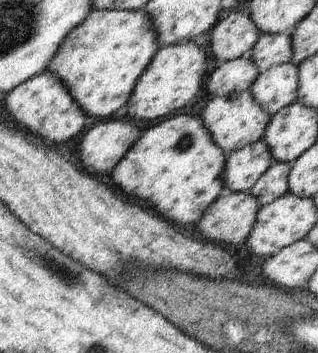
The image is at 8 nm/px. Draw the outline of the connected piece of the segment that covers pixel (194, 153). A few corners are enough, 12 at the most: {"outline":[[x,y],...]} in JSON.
{"outline":[[200,116],[144,131],[111,170],[182,226],[225,190],[226,154]]}

